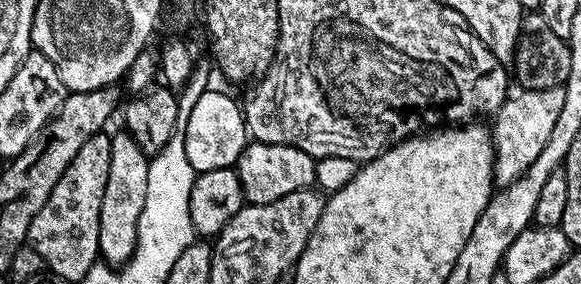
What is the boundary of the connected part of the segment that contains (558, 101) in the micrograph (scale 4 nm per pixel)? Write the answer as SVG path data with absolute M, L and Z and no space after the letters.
M562 85L545 87L545 91L525 89L508 96L503 106L493 115L495 125L490 126L491 139L495 146L495 168L493 177L500 186L511 185L531 166L533 159L541 155L549 135L557 124L557 115L561 115L561 106L565 104L565 91Z

